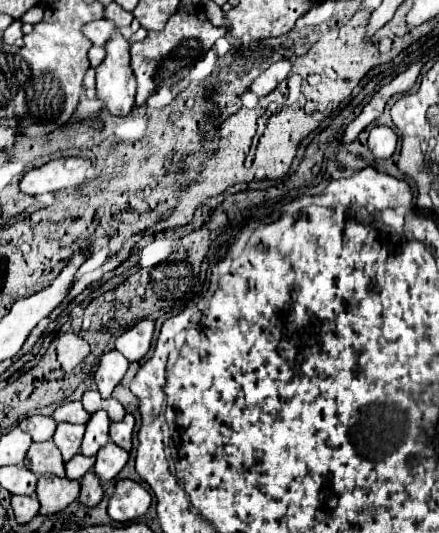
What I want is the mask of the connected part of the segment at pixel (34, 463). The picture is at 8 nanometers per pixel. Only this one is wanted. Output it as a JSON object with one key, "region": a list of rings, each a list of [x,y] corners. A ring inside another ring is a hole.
{"region":[[[53,440],[33,442],[29,448],[29,454],[25,458],[25,466],[29,470],[33,470],[37,476],[41,476],[41,474],[65,476],[65,462]]]}

